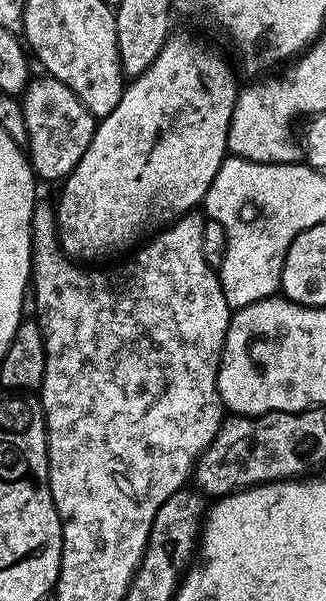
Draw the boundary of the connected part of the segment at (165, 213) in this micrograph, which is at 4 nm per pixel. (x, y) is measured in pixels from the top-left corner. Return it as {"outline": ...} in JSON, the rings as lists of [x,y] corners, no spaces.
{"outline":[[[170,35],[150,68],[126,87],[125,92],[119,98],[119,106],[115,106],[115,110],[111,110],[111,114],[100,117],[95,134],[91,138],[91,146],[87,146],[87,154],[83,154],[83,158],[79,158],[79,166],[75,166],[73,173],[66,176],[60,185],[60,188],[62,187],[61,201],[55,204],[57,239],[61,241],[61,249],[65,251],[66,256],[74,262],[89,262],[85,260],[105,260],[108,256],[119,255],[120,252],[128,253],[138,243],[136,240],[140,236],[148,237],[150,234],[156,233],[162,226],[168,226],[173,221],[181,219],[182,216],[190,215],[196,209],[193,207],[198,207],[202,203],[208,187],[215,181],[215,176],[219,173],[221,163],[227,157],[229,127],[237,105],[238,91],[239,83],[237,84],[228,62],[223,57],[216,56],[211,49],[204,48],[199,41],[192,40],[189,36]]]}

